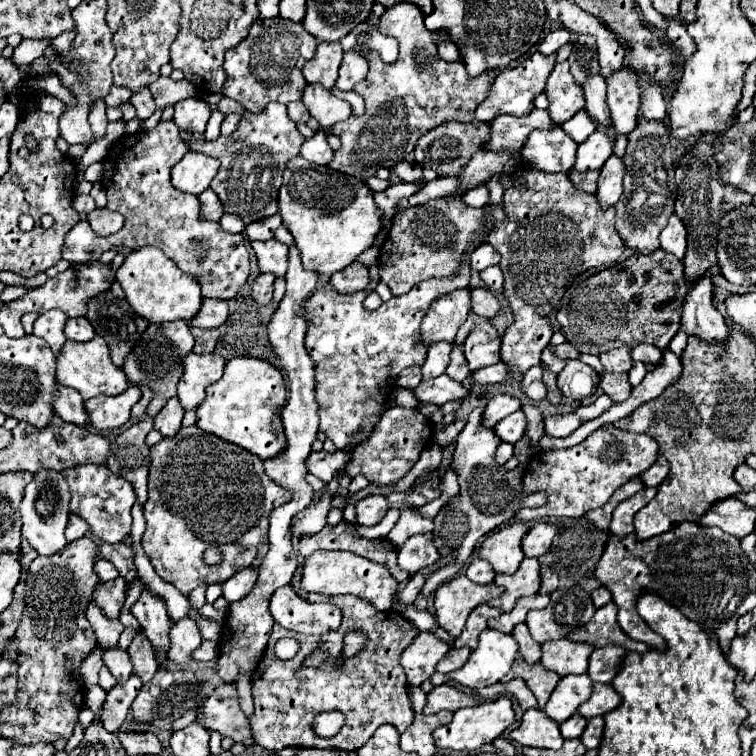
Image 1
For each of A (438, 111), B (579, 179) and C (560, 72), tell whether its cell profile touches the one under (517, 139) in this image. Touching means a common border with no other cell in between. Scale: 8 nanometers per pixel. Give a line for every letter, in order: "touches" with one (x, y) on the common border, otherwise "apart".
A: apart
B: apart
C: touches (550, 116)

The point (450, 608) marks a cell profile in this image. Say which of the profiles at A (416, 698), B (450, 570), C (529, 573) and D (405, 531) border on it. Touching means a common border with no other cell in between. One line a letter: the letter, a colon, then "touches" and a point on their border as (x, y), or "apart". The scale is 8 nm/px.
A: apart
B: touches (445, 581)
C: touches (501, 586)
D: apart

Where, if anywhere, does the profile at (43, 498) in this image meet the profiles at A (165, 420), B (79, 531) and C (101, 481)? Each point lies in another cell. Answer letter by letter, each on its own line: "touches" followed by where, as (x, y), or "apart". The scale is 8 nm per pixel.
A: apart
B: touches (65, 528)
C: touches (69, 489)

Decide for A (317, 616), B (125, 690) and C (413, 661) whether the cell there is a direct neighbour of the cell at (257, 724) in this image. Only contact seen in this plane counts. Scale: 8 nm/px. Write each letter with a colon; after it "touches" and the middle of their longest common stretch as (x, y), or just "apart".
A: touches (316, 634)
B: apart
C: touches (400, 662)

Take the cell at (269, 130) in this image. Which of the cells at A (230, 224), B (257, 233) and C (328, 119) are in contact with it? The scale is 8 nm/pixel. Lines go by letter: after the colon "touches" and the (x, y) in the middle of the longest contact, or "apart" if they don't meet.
A: touches (237, 215)
B: touches (262, 218)
C: apart

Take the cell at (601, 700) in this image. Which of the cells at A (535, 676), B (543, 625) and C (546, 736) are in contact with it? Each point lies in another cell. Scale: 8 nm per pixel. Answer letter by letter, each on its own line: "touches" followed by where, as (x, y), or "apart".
A: apart
B: apart
C: apart

